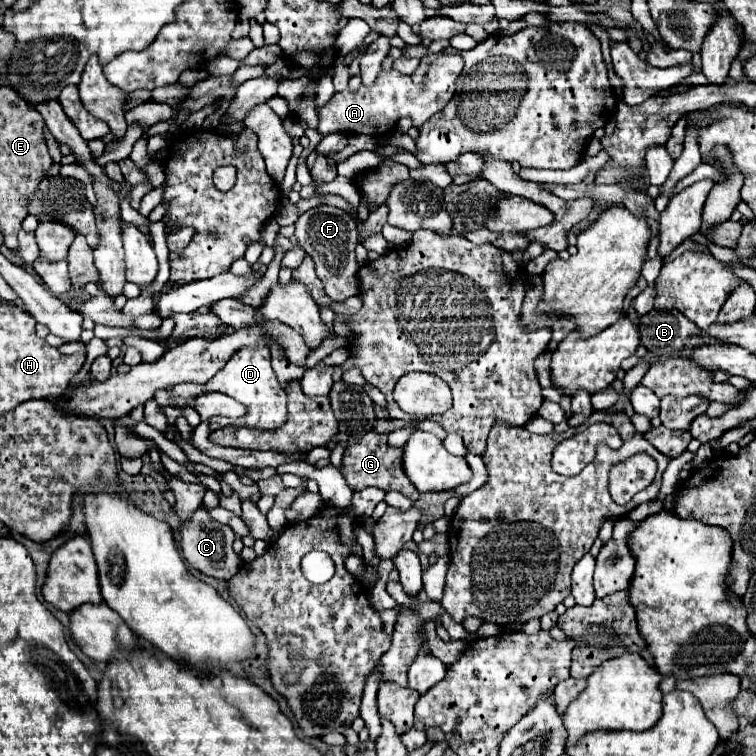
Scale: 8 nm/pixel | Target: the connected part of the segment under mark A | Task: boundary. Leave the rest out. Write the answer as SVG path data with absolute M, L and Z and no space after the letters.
M439 55L430 65L432 79L425 79L424 85L413 84L411 76L393 70L381 70L379 76L371 86L361 84L357 90L343 90L335 92L331 100L317 108L321 134L367 134L367 136L381 136L395 128L401 118L411 118L415 128L421 128L429 116L443 110L445 104L455 94L455 80L463 70L463 59L455 55Z

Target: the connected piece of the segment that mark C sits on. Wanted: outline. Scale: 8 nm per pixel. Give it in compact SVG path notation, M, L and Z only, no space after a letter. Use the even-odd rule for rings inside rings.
M201 506L193 512L193 516L189 520L181 520L181 528L179 528L179 534L181 534L181 550L183 550L183 556L185 560L201 570L203 574L207 576L213 576L213 578L221 578L221 580L229 580L233 574L239 572L241 568L241 558L233 552L233 540L235 540L235 532L231 530L231 526L225 526L225 524L219 524L217 520L213 520L209 516L209 512Z

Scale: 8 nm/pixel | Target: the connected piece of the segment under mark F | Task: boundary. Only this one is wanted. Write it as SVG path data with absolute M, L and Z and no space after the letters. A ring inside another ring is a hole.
M321 204L313 210L303 212L295 222L295 238L303 246L303 250L313 258L317 276L323 282L325 292L331 300L343 302L359 292L359 284L357 284L359 264L355 258L357 226L355 220L345 210Z

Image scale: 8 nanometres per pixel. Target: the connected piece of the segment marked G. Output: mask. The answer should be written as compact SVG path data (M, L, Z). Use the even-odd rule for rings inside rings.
M373 432L365 434L363 438L357 440L355 446L351 446L351 440L349 440L345 456L343 456L341 472L353 490L377 486L381 490L397 490L411 500L419 498L417 488L409 482L409 478L405 476L405 472L401 468L401 448L389 448L385 434L373 434Z

